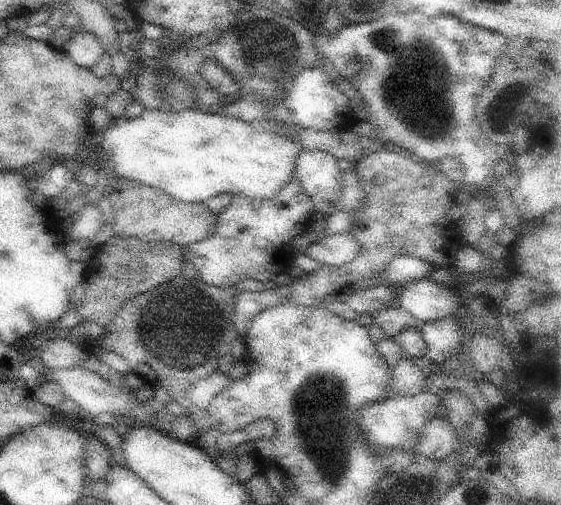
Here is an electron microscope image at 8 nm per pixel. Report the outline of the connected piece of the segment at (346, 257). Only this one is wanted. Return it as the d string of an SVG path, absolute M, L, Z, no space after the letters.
M348 233L327 235L316 243L310 241L306 255L328 267L342 267L350 264L361 252L361 245Z

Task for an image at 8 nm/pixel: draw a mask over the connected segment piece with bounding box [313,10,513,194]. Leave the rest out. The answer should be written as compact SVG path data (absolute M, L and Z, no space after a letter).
M396 10L394 14L389 14L382 19L371 21L370 23L359 23L354 25L344 25L337 34L328 36L329 33L322 28L324 22L324 16L319 16L319 30L313 34L314 45L318 51L318 54L326 56L328 58L328 66L334 75L338 74L344 76L349 80L352 85L362 94L364 101L367 105L366 112L367 118L364 118L367 122L375 126L379 131L379 136L376 136L376 140L373 141L380 146L387 146L393 149L402 150L403 152L411 153L414 157L424 160L426 163L439 164L446 157L453 157L457 159L463 166L463 174L468 178L468 183L465 183L465 188L472 189L481 194L485 194L494 185L500 184L498 181L499 160L504 158L504 154L508 150L513 152L511 144L496 145L492 143L481 130L479 126L475 111L477 110L478 98L484 91L484 88L490 83L494 68L498 63L498 58L506 51L507 39L496 32L491 32L486 28L469 24L456 16L443 15L440 17L429 18L422 14L422 12L414 10L414 12L408 12L407 14L401 13Z

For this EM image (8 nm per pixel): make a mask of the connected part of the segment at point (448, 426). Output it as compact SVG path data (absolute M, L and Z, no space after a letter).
M440 416L432 418L422 430L418 446L415 450L417 454L441 461L450 456L458 446L458 436L452 423Z

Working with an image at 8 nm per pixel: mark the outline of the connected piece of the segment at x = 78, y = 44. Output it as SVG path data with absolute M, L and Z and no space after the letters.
M82 28L72 32L72 39L66 52L76 65L88 69L98 64L102 55L105 54L102 44L96 39L96 36Z

